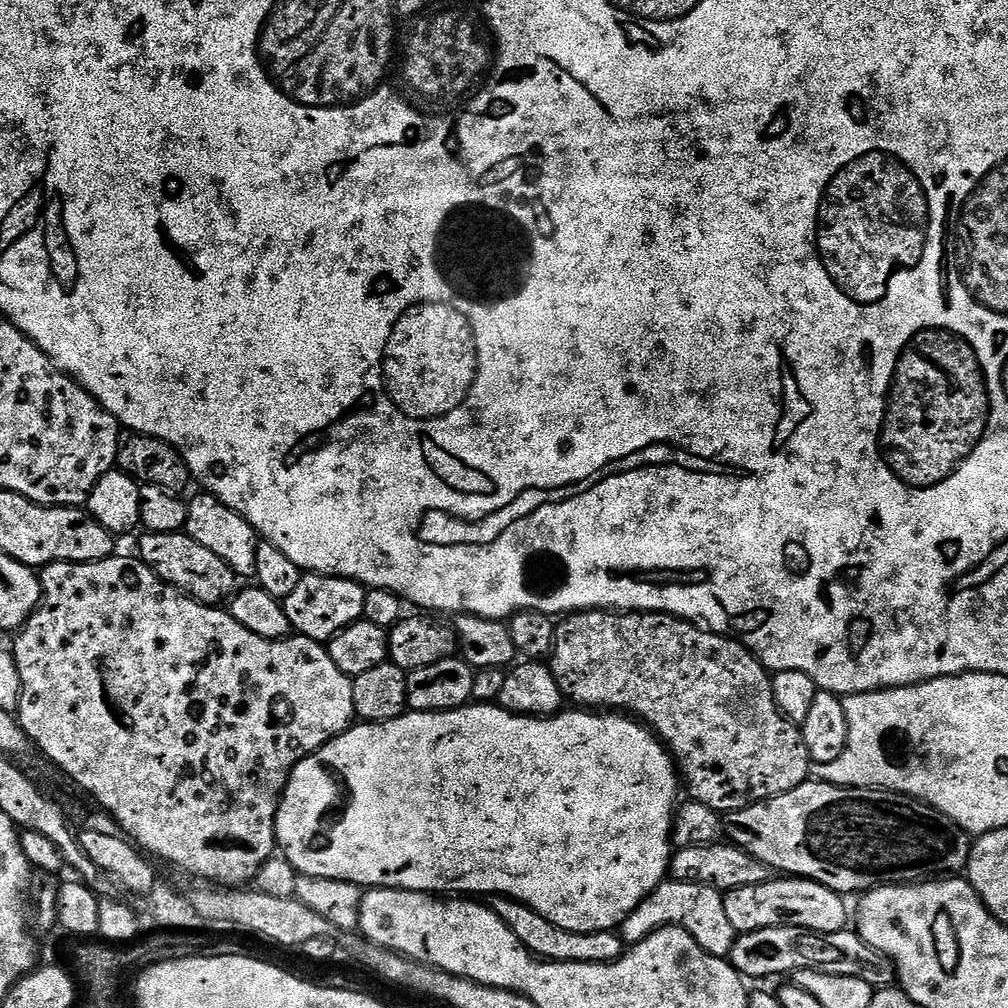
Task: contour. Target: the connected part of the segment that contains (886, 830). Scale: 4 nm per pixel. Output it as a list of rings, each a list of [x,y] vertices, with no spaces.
[[[815,778],[805,780],[794,790],[781,796],[772,796],[769,800],[759,800],[756,804],[739,808],[737,812],[727,813],[724,820],[724,832],[731,843],[746,850],[754,858],[758,858],[758,862],[762,862],[767,868],[780,874],[787,874],[792,878],[813,880],[841,894],[849,894],[848,892],[863,894],[870,888],[879,888],[881,884],[918,884],[922,880],[948,878],[953,874],[963,873],[967,869],[974,843],[973,837],[962,831],[949,816],[942,814],[937,808],[925,804],[922,800],[914,799],[913,796],[904,796],[901,792],[887,792],[884,788],[843,788],[833,784],[824,784]]]

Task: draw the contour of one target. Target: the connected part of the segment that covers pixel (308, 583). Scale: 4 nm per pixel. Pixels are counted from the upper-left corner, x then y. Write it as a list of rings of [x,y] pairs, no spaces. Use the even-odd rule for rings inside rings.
[[[304,574],[301,575],[298,587],[282,603],[286,618],[292,623],[293,633],[311,640],[327,642],[346,626],[355,624],[363,617],[366,589],[357,580],[347,580],[341,576]]]

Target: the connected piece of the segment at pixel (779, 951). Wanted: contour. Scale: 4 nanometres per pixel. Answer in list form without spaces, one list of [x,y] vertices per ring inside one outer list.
[[[774,926],[737,935],[730,963],[741,976],[747,978],[751,972],[764,972],[769,978],[795,974],[802,970],[818,970],[822,974],[838,974],[850,978],[862,978],[879,990],[897,983],[896,965],[867,944],[855,930],[843,932],[812,932],[808,928]]]

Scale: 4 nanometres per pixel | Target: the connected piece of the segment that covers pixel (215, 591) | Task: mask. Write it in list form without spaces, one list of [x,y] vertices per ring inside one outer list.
[[[145,531],[143,535],[140,540],[140,552],[138,551],[139,559],[143,560],[147,568],[154,570],[157,578],[180,589],[184,595],[199,600],[201,604],[220,606],[237,591],[236,572],[230,570],[230,566],[226,566],[226,562],[222,562],[218,554],[206,550],[206,546],[198,546],[198,542],[194,542],[194,538],[190,538],[183,531]]]

